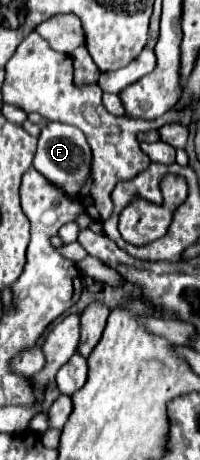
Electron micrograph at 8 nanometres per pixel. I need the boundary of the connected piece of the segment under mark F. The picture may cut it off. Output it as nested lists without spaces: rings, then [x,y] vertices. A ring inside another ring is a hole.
[[[48,122],[42,126],[40,138],[38,138],[38,150],[34,154],[34,162],[32,166],[50,182],[64,186],[64,192],[76,196],[80,186],[84,184],[84,180],[88,178],[88,170],[90,170],[90,146],[84,138],[84,134],[70,126],[70,124],[60,124],[60,122]]]

